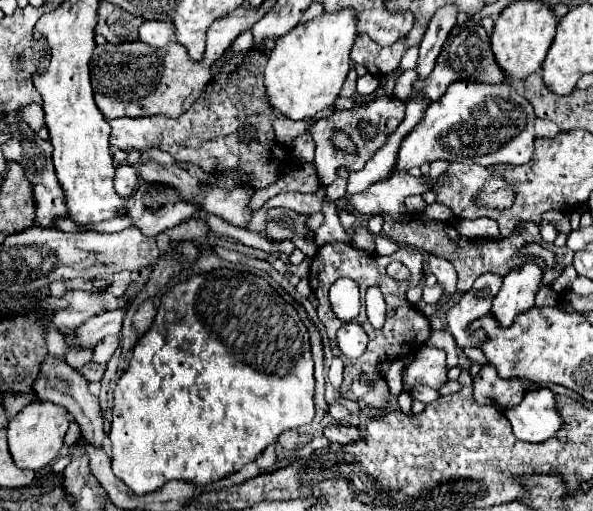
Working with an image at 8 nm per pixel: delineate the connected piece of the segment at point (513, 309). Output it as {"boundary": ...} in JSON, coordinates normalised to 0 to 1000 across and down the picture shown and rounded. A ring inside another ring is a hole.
{"boundary":[[[889,511],[879,523],[862,526],[848,542],[845,569],[831,585],[828,605],[828,613],[848,640],[858,640],[872,616],[889,613],[895,601],[902,601],[902,577],[912,562],[912,546],[916,526],[899,511]]]}

